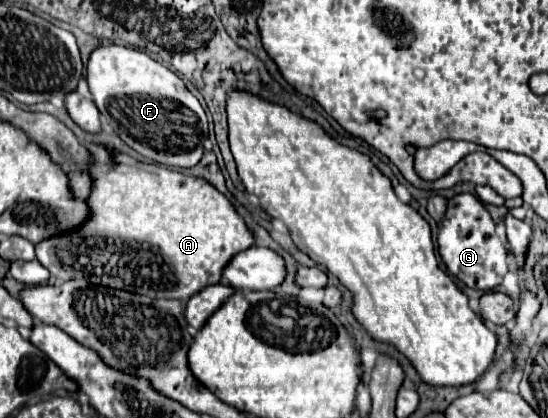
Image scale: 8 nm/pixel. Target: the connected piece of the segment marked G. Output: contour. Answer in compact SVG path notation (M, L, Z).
M458 193L448 199L446 217L438 225L438 253L446 269L470 289L492 291L508 273L508 251L496 233L490 213L474 193Z

